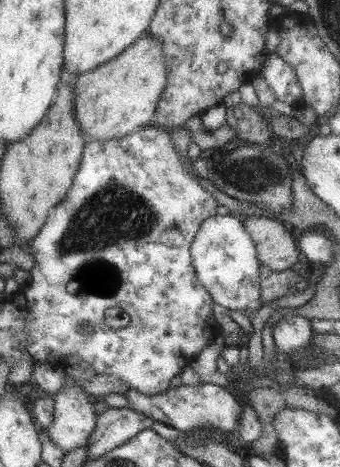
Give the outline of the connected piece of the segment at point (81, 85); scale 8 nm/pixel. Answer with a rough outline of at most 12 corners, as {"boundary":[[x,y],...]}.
{"boundary":[[148,36],[71,84],[86,140],[146,127],[166,86]]}

